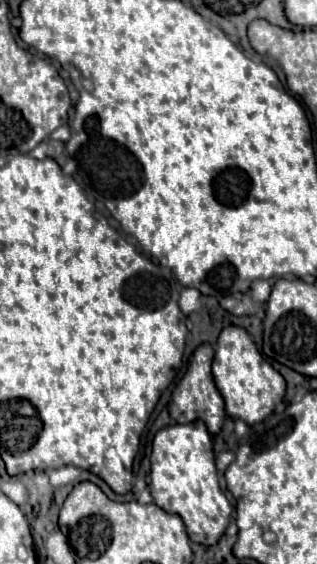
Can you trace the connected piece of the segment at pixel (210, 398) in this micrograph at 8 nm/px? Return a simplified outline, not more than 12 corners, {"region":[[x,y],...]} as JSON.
{"region":[[213,348],[193,352],[171,394],[177,424],[203,420],[217,434],[225,406],[211,376]]}

